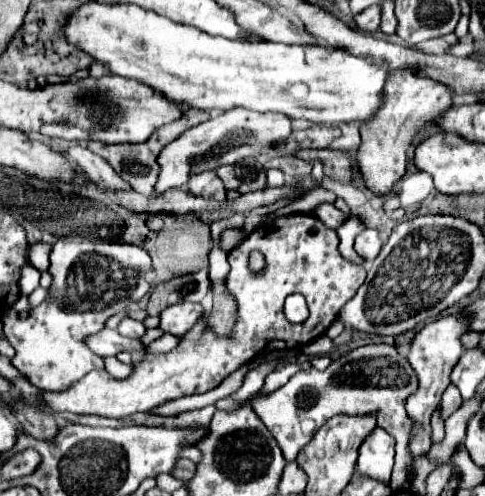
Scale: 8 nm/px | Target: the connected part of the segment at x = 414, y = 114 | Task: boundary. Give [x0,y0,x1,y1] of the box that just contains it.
[357,67,451,197]

